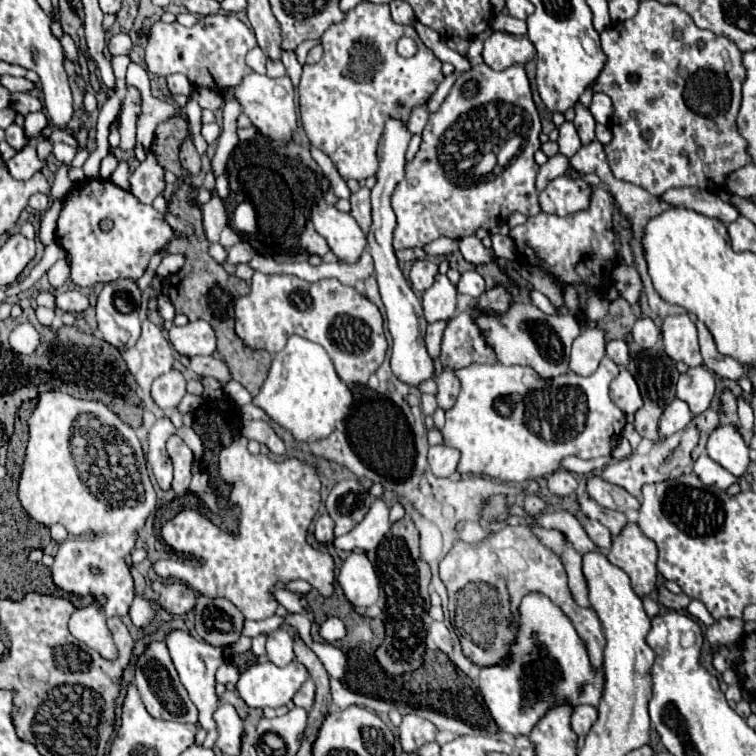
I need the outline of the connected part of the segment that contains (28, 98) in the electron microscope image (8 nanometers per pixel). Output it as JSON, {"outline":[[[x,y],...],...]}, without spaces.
{"outline":[[[14,92],[12,94],[12,108],[20,114],[30,114],[30,112],[36,112],[36,110],[42,110],[42,102],[32,96],[32,94],[20,94],[20,92]]]}

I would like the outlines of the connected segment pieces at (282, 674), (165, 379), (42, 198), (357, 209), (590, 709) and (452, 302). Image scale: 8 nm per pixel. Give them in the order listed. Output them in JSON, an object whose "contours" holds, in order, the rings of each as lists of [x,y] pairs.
{"contours":[[[[296,660],[284,668],[264,662],[242,672],[236,690],[250,708],[278,708],[288,704],[306,680],[308,672]]],[[[170,370],[152,384],[152,398],[162,410],[176,408],[186,394],[186,380],[180,370]]],[[[34,194],[28,204],[30,204],[30,208],[34,208],[36,212],[44,212],[44,210],[50,208],[50,200],[48,200],[46,194]]],[[[360,188],[356,194],[350,196],[352,202],[352,216],[356,218],[358,226],[362,228],[362,232],[366,234],[370,230],[370,188]]],[[[580,704],[578,708],[574,708],[572,712],[572,730],[578,734],[578,736],[586,736],[586,732],[592,728],[594,720],[598,718],[598,710],[594,706],[584,706]]],[[[446,274],[434,278],[434,284],[424,292],[422,306],[428,322],[450,320],[456,316],[456,288]]]]}

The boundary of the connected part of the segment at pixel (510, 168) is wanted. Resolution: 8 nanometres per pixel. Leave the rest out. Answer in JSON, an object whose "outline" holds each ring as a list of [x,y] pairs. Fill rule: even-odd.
{"outline":[[[478,64],[472,66],[468,72],[460,74],[448,98],[440,106],[440,110],[430,116],[428,126],[422,132],[420,150],[416,158],[410,164],[406,164],[406,176],[402,178],[402,184],[398,184],[390,200],[398,218],[394,228],[394,248],[398,250],[422,248],[424,244],[440,236],[458,240],[464,236],[472,236],[478,228],[492,230],[504,224],[512,212],[522,212],[524,216],[536,216],[540,212],[538,192],[534,188],[538,174],[534,152],[540,148],[538,134],[540,134],[540,116],[532,100],[530,82],[524,72],[524,66],[514,64],[502,72],[496,72],[486,64]],[[512,134],[522,138],[522,146],[516,152],[516,156],[502,168],[502,172],[476,174],[474,168],[478,166],[482,156],[486,152],[500,150],[498,146],[502,146],[502,142],[506,142]]]}

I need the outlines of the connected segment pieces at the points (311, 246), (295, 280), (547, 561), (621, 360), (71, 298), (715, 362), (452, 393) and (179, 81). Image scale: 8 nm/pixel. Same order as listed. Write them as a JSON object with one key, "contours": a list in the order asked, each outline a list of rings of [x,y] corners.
{"contours":[[[[310,224],[304,228],[304,232],[302,232],[302,236],[300,236],[300,244],[302,244],[302,248],[304,248],[306,252],[318,254],[318,256],[322,256],[322,254],[326,254],[326,252],[330,250],[328,244],[326,244],[326,240],[324,240]]],[[[254,272],[250,294],[238,298],[234,310],[236,332],[248,346],[276,354],[290,334],[298,334],[328,352],[346,384],[366,384],[386,354],[388,344],[376,304],[334,278],[310,284],[298,276]]],[[[506,526],[476,546],[456,540],[446,558],[440,562],[438,574],[448,590],[450,622],[464,656],[472,664],[488,668],[510,656],[518,604],[522,596],[538,592],[548,596],[570,618],[588,650],[592,668],[602,668],[602,648],[606,646],[606,640],[602,636],[602,624],[598,624],[598,614],[594,610],[580,608],[574,602],[560,556],[546,548],[528,526]]],[[[610,340],[606,344],[606,356],[612,358],[616,364],[628,364],[628,344],[624,340]]],[[[76,290],[62,292],[62,294],[56,294],[56,308],[62,312],[82,312],[88,308],[88,300],[84,294]]],[[[696,320],[696,328],[698,328],[698,336],[700,336],[700,350],[702,350],[702,358],[704,358],[704,366],[722,376],[722,378],[730,378],[730,380],[740,380],[742,376],[746,376],[746,366],[740,364],[738,360],[730,358],[730,356],[724,356],[716,350],[716,344],[714,344],[714,338],[710,334],[710,330],[700,322]]],[[[444,370],[442,374],[438,374],[436,382],[438,382],[438,394],[436,394],[438,406],[442,410],[450,410],[456,404],[456,398],[460,392],[460,382],[450,370]]],[[[172,74],[166,78],[168,80],[168,90],[172,94],[184,94],[184,96],[190,96],[194,92],[194,84],[190,84],[190,80],[182,74]]]]}

